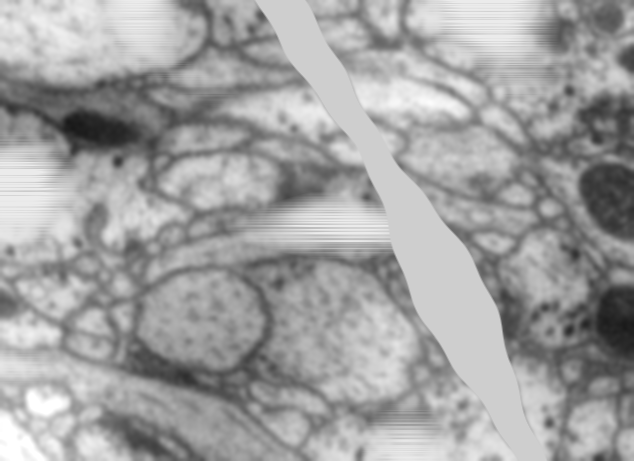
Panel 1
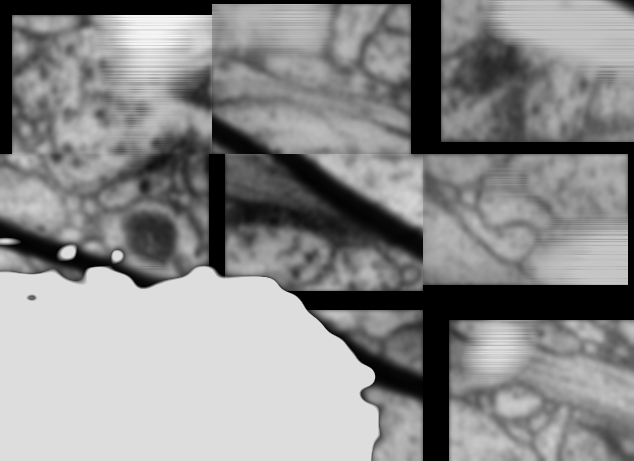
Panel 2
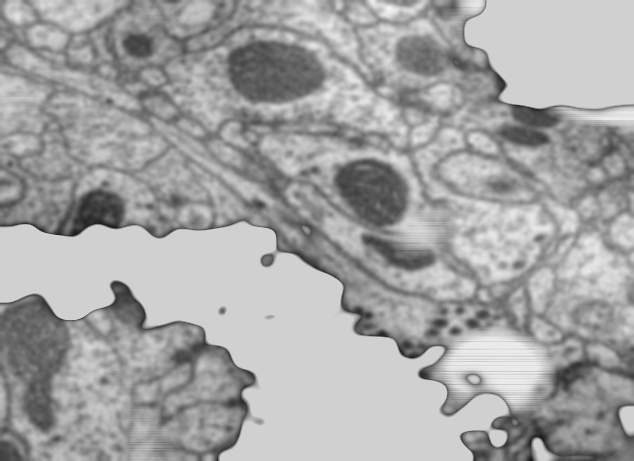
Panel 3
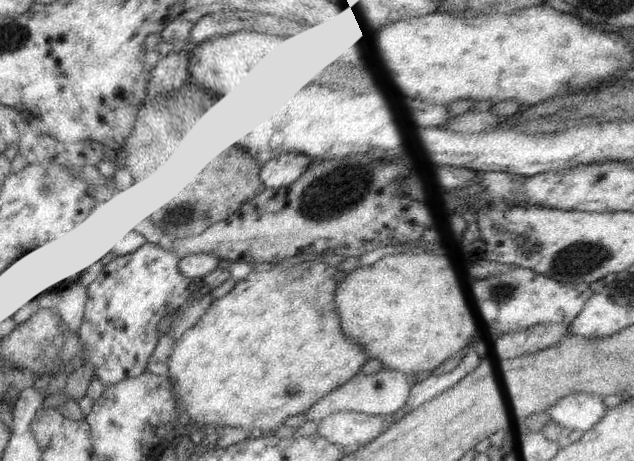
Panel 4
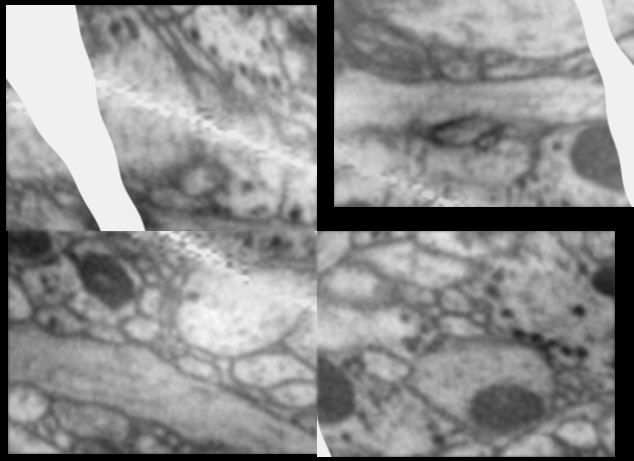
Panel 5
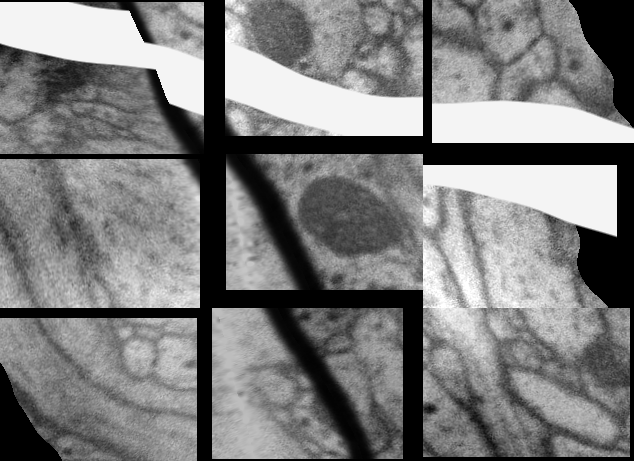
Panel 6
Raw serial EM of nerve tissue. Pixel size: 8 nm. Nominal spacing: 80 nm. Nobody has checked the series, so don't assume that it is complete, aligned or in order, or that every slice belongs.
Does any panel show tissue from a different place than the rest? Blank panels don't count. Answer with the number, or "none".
3

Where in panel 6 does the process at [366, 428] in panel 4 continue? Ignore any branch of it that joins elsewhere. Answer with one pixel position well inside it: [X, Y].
[138, 355]

